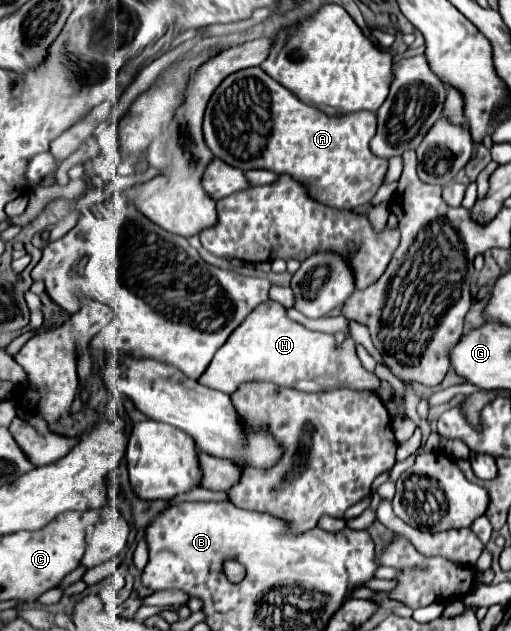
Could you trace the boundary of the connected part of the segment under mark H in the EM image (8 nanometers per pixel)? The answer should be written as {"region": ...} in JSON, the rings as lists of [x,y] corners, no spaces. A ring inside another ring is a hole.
{"region":[[[275,300],[261,302],[243,320],[243,324],[215,352],[199,382],[231,394],[245,380],[273,380],[275,384],[287,384],[305,392],[323,392],[333,388],[379,390],[379,378],[361,366],[353,338],[345,338],[337,344],[333,334],[315,332],[291,320],[285,306]]]}

